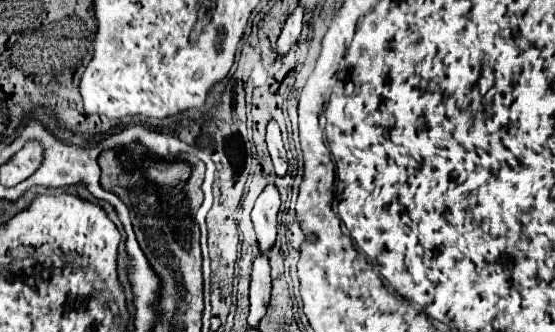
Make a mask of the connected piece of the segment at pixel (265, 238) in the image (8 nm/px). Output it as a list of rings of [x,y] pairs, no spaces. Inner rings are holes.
[[[268,183],[260,197],[256,199],[256,205],[252,209],[252,221],[254,221],[254,229],[256,229],[256,235],[258,235],[258,241],[260,241],[260,251],[266,253],[274,241],[276,241],[276,217],[278,217],[278,211],[280,211],[280,193],[276,189],[274,183]]]

